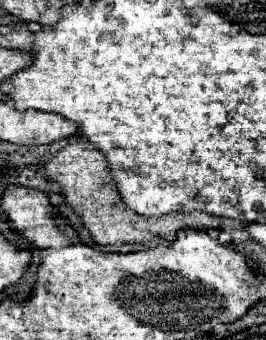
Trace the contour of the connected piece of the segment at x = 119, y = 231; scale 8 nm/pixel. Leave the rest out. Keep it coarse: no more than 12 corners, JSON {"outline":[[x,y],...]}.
{"outline":[[89,141],[45,165],[99,245],[171,245],[219,231],[201,211],[143,217],[119,197]]}

